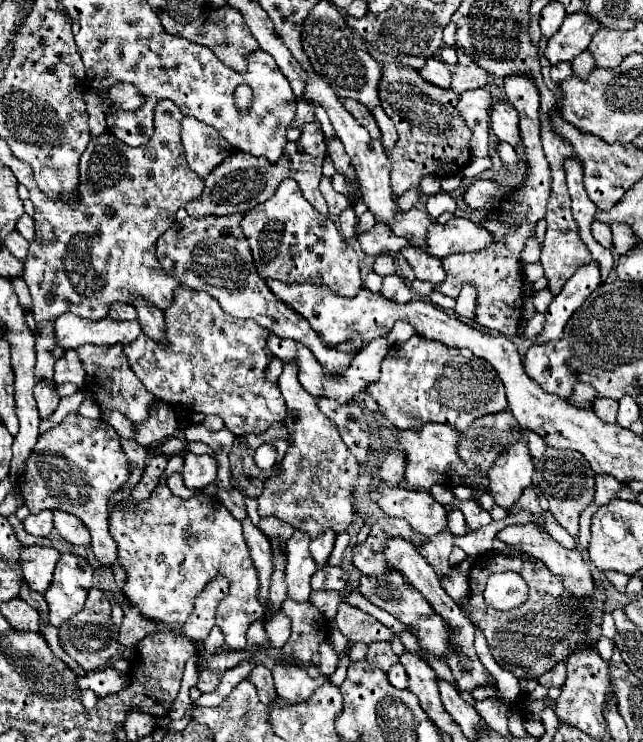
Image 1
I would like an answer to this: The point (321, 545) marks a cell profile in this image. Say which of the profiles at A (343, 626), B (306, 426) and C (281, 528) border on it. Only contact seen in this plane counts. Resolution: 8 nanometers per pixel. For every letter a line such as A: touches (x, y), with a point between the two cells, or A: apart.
A: apart
B: touches (324, 531)
C: apart

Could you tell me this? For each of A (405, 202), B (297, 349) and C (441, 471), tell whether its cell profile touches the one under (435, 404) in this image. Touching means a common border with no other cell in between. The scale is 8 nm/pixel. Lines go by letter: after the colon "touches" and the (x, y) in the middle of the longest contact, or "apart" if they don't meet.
A: apart
B: touches (380, 368)
C: touches (432, 422)

